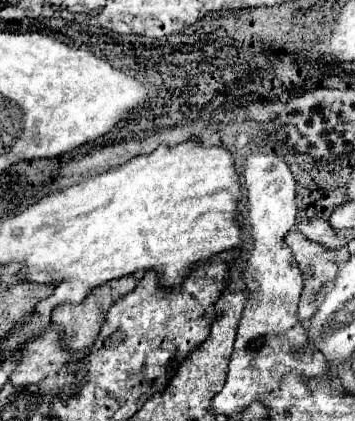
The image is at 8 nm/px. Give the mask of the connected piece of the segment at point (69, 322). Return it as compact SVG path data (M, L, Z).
M127 275L121 277L117 281L109 281L107 285L101 285L99 289L93 289L81 303L73 305L73 303L65 303L59 305L52 313L52 323L61 325L63 329L63 343L67 349L71 351L83 351L89 349L95 343L95 337L99 337L99 325L103 325L103 317L107 315L107 309L123 295L131 293L131 289L135 289L135 285L139 283L137 275Z

